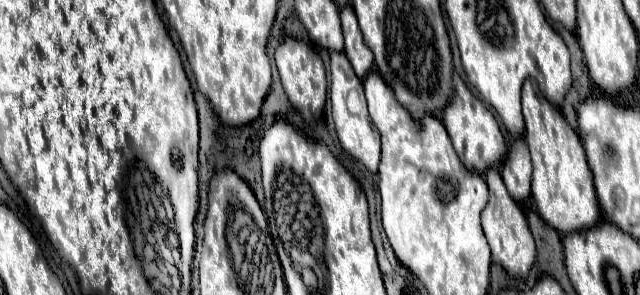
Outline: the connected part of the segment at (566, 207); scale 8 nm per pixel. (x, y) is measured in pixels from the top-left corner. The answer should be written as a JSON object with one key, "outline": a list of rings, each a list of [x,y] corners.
{"outline":[[[524,80],[522,84],[522,114],[526,122],[526,132],[524,132],[524,142],[528,144],[530,158],[532,158],[532,202],[536,206],[536,212],[540,218],[550,224],[556,232],[568,234],[574,230],[588,230],[600,222],[600,206],[596,200],[594,192],[594,182],[592,182],[592,172],[586,162],[586,154],[582,148],[580,136],[570,128],[570,124],[564,120],[558,108],[552,108],[544,96],[540,96],[540,90],[536,88],[534,80]]]}

